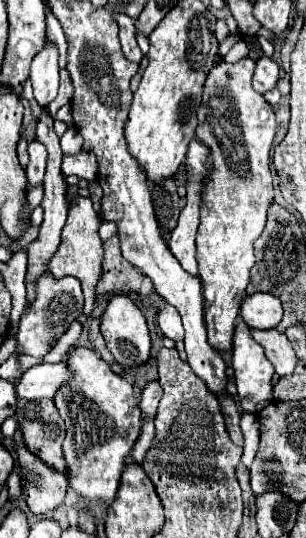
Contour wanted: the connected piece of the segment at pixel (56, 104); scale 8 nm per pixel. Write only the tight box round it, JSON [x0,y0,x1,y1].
[48,70,72,116]

